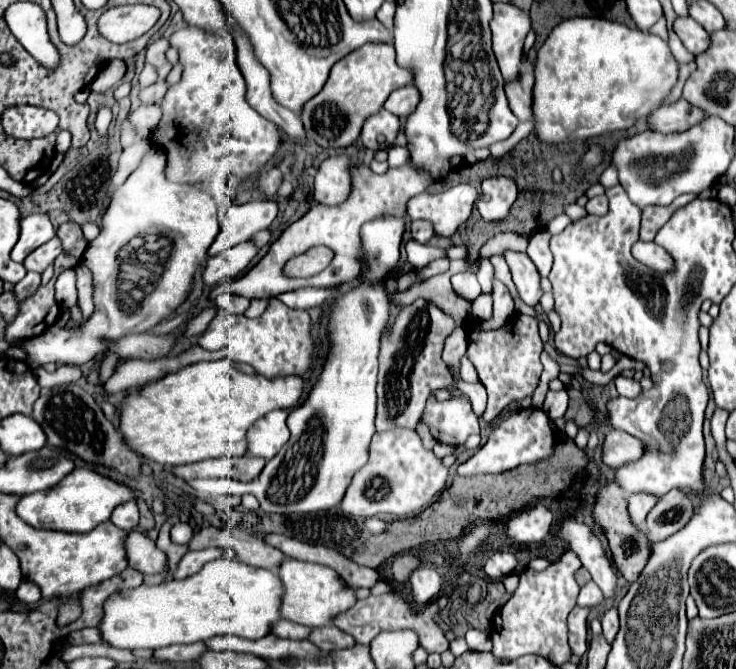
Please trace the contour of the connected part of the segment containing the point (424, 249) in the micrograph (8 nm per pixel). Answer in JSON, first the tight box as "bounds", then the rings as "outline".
{"bounds":[405,240,447,270],"outline":[[[415,240],[407,242],[405,250],[407,250],[407,256],[409,256],[407,260],[409,260],[409,264],[413,266],[413,270],[421,270],[423,266],[431,264],[433,260],[439,260],[439,258],[445,258],[445,256],[447,256],[445,250],[435,248],[435,246],[429,246],[429,244],[423,246],[423,244],[415,242]]]}

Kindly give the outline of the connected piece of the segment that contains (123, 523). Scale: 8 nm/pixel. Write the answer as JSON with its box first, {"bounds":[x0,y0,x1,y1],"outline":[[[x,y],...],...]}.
{"bounds":[111,500,139,532],"outline":[[[127,500],[125,504],[119,504],[113,514],[111,514],[111,522],[115,526],[119,526],[121,530],[129,532],[133,528],[137,528],[139,524],[139,510],[137,510],[137,502],[135,500]]]}

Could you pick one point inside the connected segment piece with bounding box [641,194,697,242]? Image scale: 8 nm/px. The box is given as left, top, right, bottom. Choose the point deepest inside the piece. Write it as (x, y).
(654, 217)

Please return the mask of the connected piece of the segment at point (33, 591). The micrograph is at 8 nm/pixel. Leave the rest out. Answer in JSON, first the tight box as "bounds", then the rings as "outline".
{"bounds":[15,580,41,604],"outline":[[[23,580],[23,582],[19,584],[19,588],[15,590],[15,596],[17,596],[21,602],[25,602],[25,604],[35,604],[35,602],[41,600],[41,592],[39,592],[37,584],[33,584],[33,582],[29,582],[29,580]]]}

